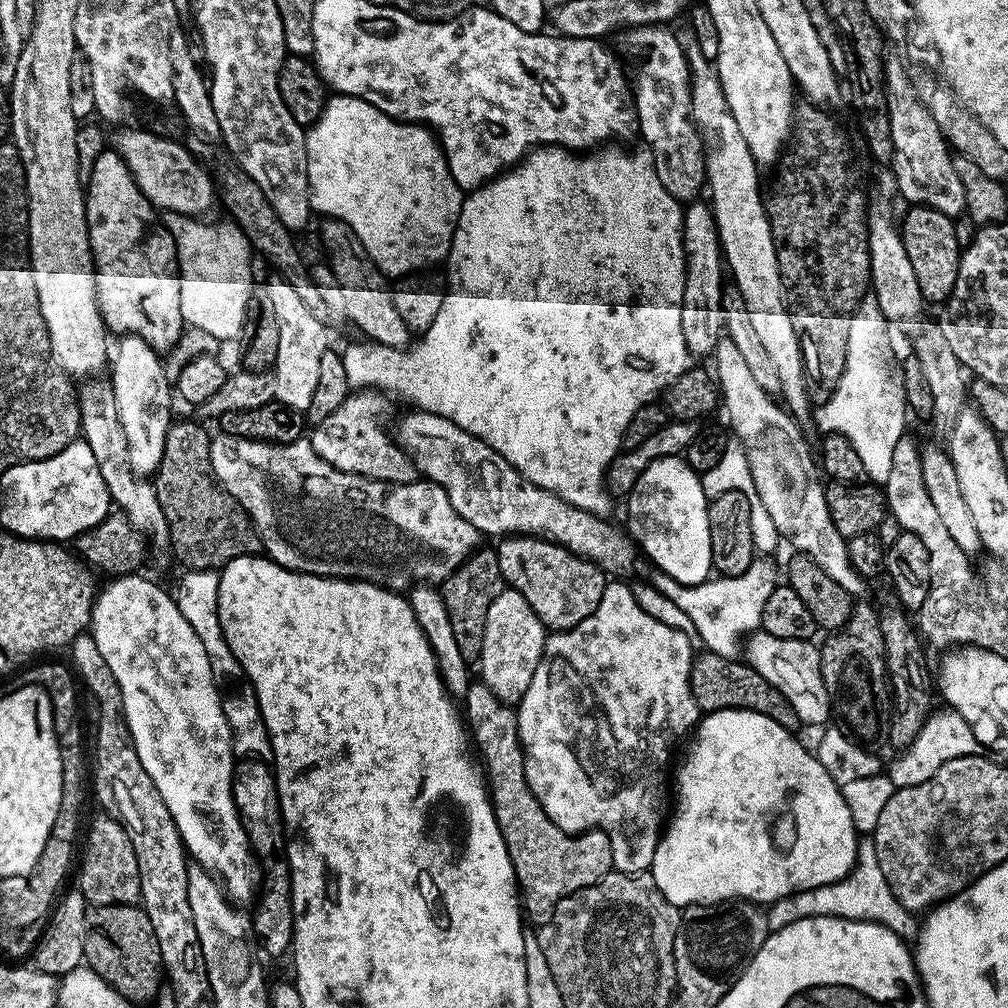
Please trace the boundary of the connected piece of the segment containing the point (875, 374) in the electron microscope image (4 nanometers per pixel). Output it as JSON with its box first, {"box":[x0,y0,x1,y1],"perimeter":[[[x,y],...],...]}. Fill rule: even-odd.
{"box":[814,299,906,486],"perimeter":[[[875,299],[861,300],[859,308],[852,314],[848,327],[846,364],[840,381],[832,389],[824,405],[814,412],[816,424],[821,433],[837,432],[842,434],[858,450],[862,458],[865,477],[877,486],[883,486],[890,478],[890,462],[894,462],[894,446],[906,434],[904,416],[906,405],[902,388],[894,379],[888,377],[888,351],[892,344],[888,341],[890,324],[884,319]]]}

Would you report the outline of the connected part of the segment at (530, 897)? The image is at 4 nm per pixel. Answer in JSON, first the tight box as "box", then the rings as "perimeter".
{"box":[462,682,612,925],"perimeter":[[[483,682],[469,683],[468,693],[462,702],[471,739],[478,752],[480,747],[484,755],[482,768],[490,789],[492,809],[498,818],[502,838],[508,843],[523,911],[529,921],[533,920],[533,925],[545,924],[552,917],[558,901],[571,892],[598,882],[610,871],[612,843],[608,835],[599,830],[579,834],[564,832],[548,817],[546,810],[542,810],[524,777],[524,748],[520,744],[518,718],[513,705],[503,704],[498,694],[494,694],[494,690]]]}

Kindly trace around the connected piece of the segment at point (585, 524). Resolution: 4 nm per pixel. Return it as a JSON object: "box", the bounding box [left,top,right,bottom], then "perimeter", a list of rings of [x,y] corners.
{"box":[396,410,634,574],"perimeter":[[[410,410],[398,424],[396,440],[415,462],[417,471],[428,481],[438,484],[446,490],[450,504],[460,517],[466,519],[478,529],[481,535],[492,534],[495,538],[509,535],[537,535],[541,539],[554,541],[554,543],[570,550],[572,553],[583,557],[585,560],[594,561],[605,573],[620,574],[630,571],[634,566],[634,556],[630,552],[632,547],[629,537],[620,529],[614,528],[607,519],[596,516],[566,503],[549,491],[534,486],[525,479],[516,468],[510,466],[501,455],[492,447],[486,446],[481,439],[467,434],[453,420],[432,412]]]}

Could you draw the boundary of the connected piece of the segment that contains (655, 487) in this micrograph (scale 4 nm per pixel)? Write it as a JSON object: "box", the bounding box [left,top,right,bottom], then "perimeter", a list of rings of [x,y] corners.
{"box":[626,455,713,586],"perimeter":[[[683,455],[658,458],[642,470],[642,478],[634,482],[634,486],[626,497],[628,503],[628,528],[626,532],[635,543],[640,543],[642,551],[655,571],[669,575],[674,582],[686,586],[701,584],[713,575],[712,547],[710,546],[710,518],[708,517],[709,498],[704,493],[704,482],[701,473],[688,465]]]}

